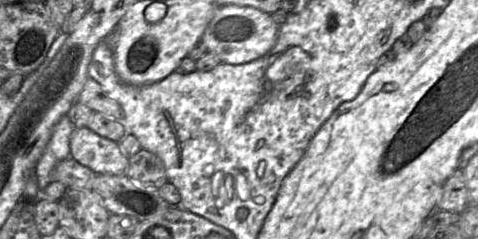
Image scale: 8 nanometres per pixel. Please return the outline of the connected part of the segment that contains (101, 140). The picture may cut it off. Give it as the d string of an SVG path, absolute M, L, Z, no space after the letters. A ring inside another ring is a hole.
M87 126L74 128L70 157L95 174L127 176L129 157L119 142L102 137Z

